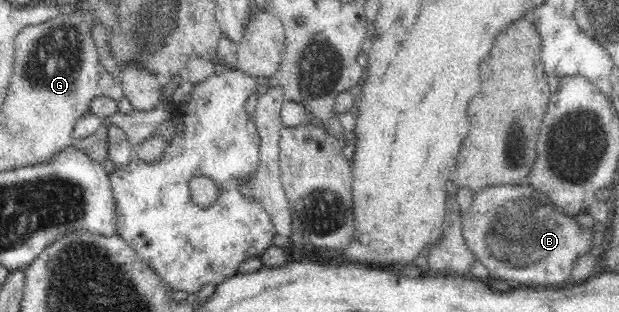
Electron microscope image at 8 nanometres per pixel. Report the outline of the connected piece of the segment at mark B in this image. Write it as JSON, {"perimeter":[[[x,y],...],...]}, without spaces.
{"perimeter":[[[529,184],[491,185],[474,193],[472,205],[462,213],[462,234],[466,246],[474,253],[476,260],[483,263],[489,277],[512,280],[525,287],[551,287],[571,282],[574,263],[590,252],[595,228],[583,228],[574,216],[559,208],[544,192]]]}

